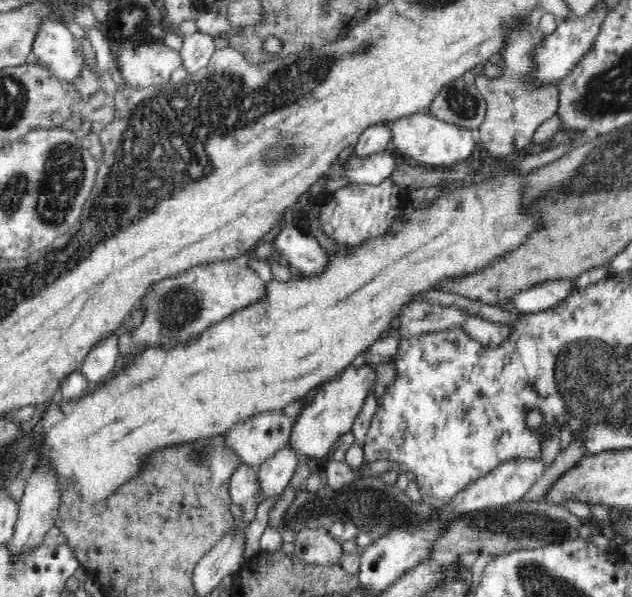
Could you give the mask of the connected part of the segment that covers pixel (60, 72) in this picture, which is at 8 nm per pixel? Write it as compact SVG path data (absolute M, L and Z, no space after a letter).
M54 17L40 20L31 52L34 52L42 66L68 85L76 79L84 58L82 44L62 20Z

